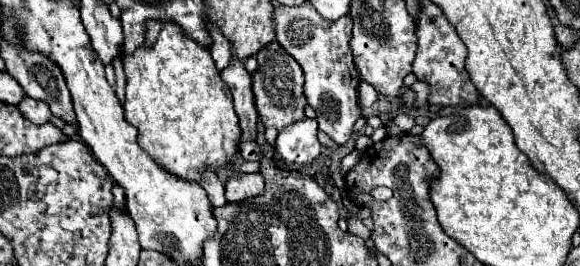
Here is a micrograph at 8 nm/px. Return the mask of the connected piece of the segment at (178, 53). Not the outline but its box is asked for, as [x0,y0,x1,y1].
[124,21,240,183]

